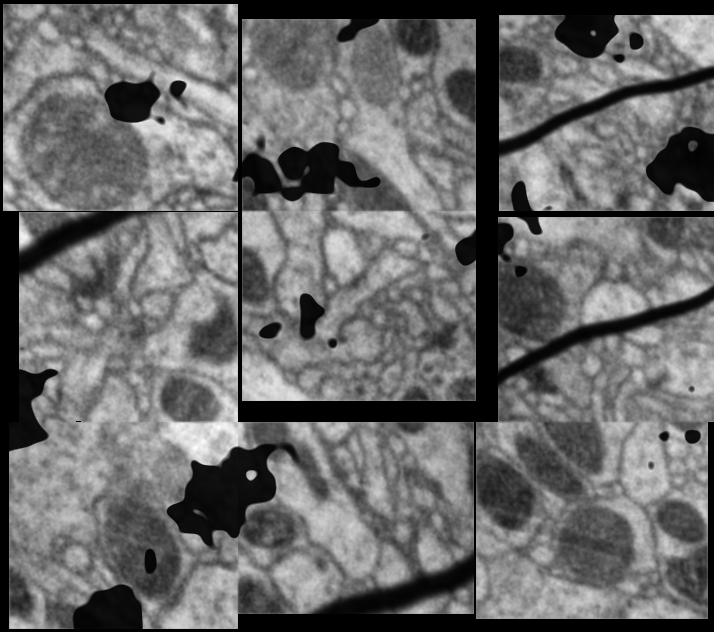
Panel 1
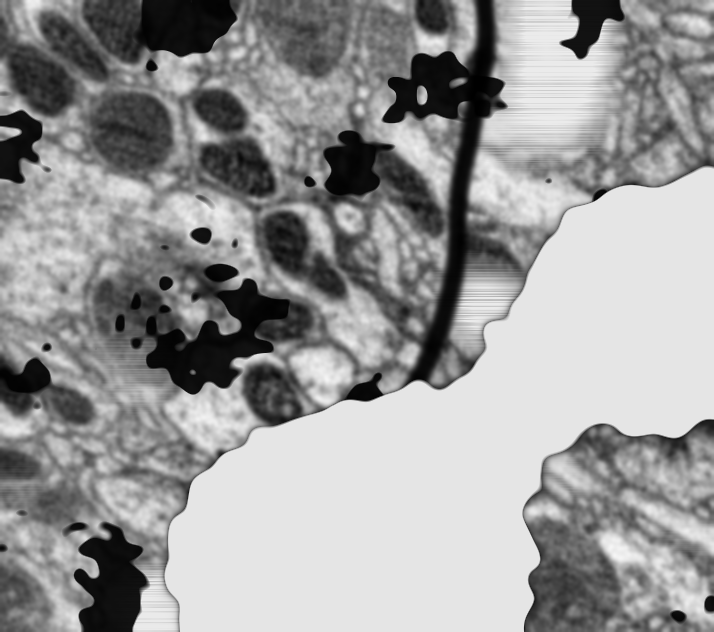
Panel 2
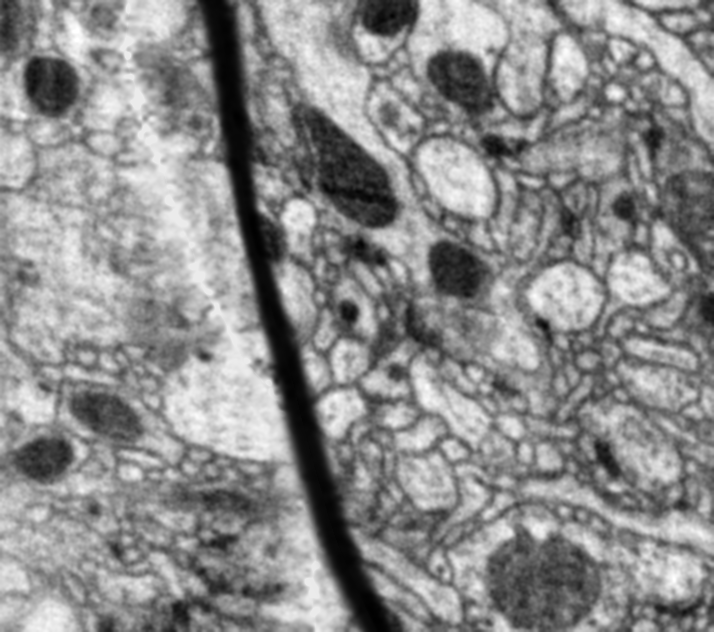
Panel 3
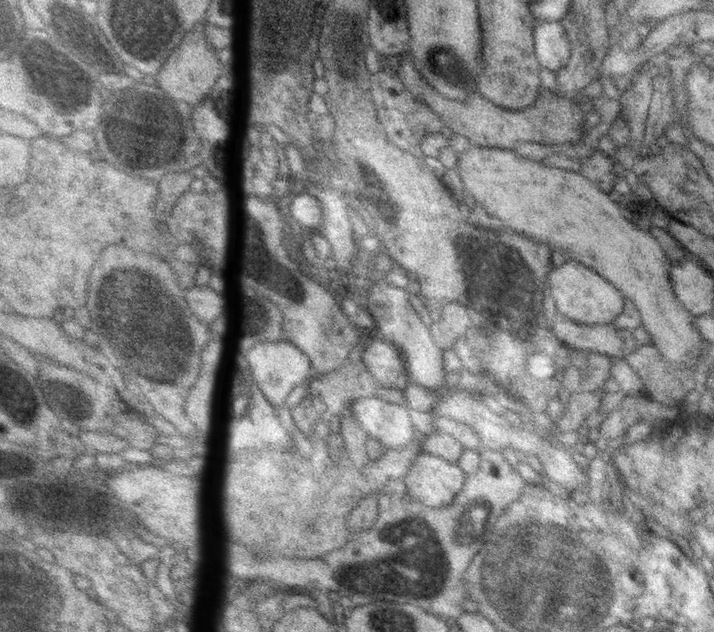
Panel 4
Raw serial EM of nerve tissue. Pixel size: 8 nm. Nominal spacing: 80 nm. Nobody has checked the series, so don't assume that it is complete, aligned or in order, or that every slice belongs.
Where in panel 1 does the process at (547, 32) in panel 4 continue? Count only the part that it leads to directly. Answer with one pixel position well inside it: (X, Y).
(347, 261)

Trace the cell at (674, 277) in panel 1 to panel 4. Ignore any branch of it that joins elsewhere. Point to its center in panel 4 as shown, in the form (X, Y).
(696, 288)

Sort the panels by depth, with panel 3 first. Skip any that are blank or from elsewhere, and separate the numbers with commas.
3, 1, 2, 4

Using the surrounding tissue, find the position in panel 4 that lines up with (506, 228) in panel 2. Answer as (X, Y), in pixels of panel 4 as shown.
(517, 233)

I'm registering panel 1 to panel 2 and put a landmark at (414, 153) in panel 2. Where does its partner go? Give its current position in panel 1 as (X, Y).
(398, 177)

